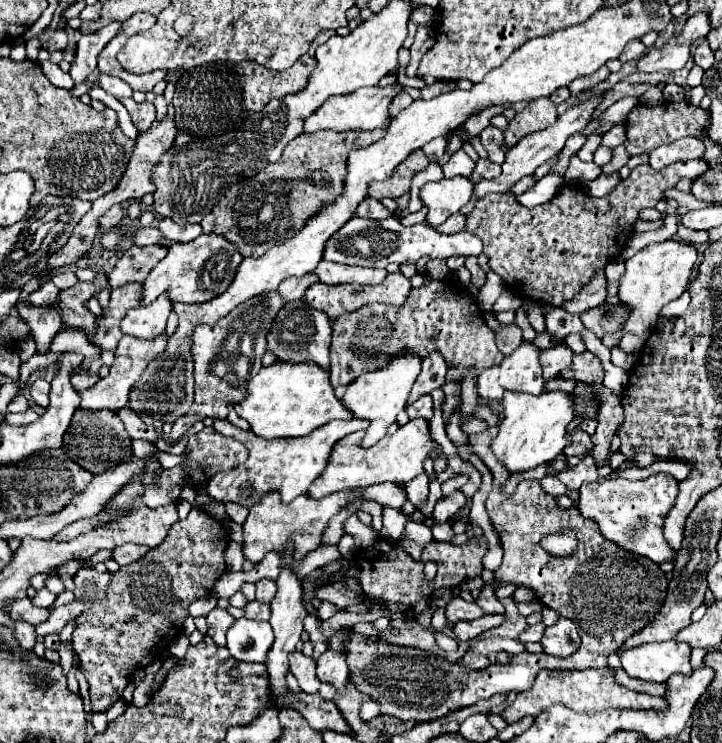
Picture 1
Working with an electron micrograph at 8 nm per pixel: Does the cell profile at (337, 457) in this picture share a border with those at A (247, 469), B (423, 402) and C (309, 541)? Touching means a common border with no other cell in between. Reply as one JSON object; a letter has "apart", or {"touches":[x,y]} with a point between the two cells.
{"A":{"touches":[331,453]},"B":{"touches":[420,417]},"C":{"touches":[355,487]}}

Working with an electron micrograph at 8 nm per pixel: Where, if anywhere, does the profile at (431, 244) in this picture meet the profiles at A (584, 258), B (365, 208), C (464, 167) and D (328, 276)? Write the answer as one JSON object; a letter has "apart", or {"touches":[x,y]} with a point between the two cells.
{"A":{"touches":[477,237]},"B":{"touches":[373,218]},"C":"apart","D":{"touches":[354,265]}}

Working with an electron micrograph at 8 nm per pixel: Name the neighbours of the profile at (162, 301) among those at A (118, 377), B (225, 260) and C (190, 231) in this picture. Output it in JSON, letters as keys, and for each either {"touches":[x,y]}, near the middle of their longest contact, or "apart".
{"A":{"touches":[144,338]},"B":{"touches":[157,297]},"C":"apart"}

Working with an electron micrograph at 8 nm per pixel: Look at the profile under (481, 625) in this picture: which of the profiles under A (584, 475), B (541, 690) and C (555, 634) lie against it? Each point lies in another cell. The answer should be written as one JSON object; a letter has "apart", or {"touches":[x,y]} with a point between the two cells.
{"A":"apart","B":"apart","C":"apart"}

